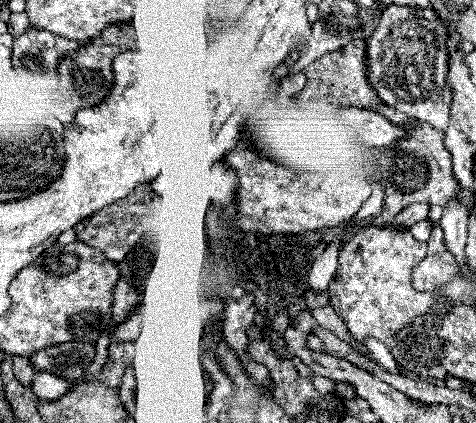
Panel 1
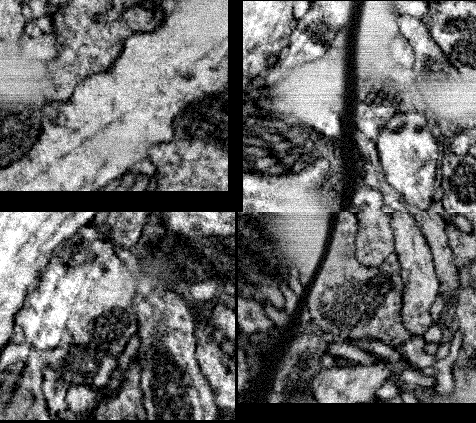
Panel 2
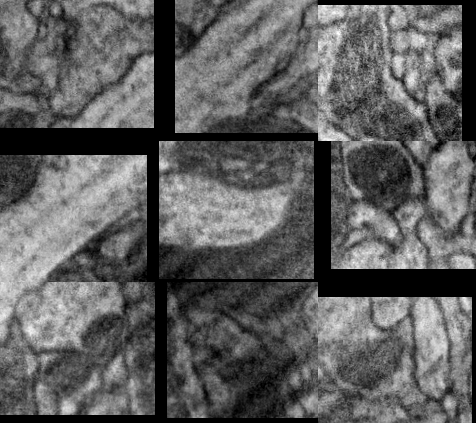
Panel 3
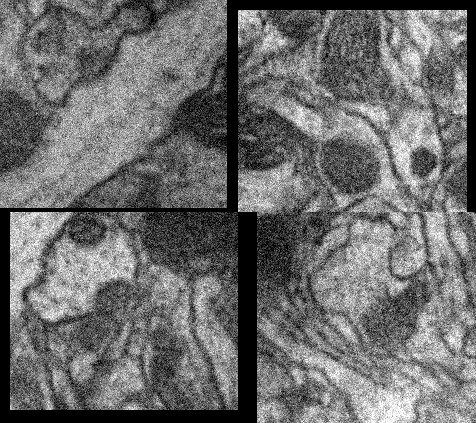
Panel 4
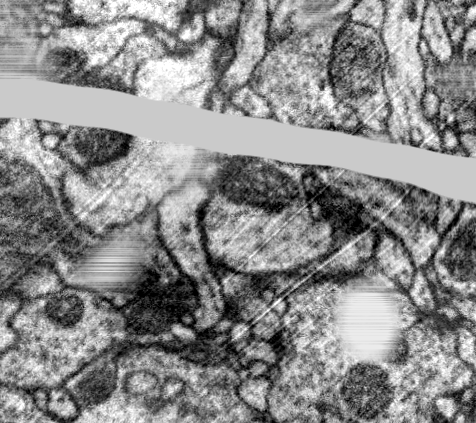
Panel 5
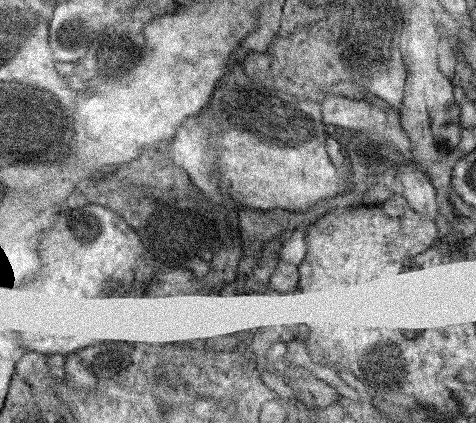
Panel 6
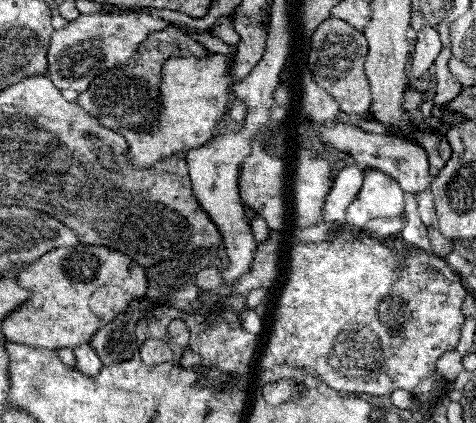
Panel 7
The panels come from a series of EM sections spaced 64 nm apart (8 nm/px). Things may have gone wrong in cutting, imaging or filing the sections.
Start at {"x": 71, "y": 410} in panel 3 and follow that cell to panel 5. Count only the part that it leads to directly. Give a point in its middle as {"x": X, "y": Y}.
{"x": 60, "y": 404}

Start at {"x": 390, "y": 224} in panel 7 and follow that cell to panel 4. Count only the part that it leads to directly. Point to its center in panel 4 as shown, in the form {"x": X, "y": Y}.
{"x": 397, "y": 217}

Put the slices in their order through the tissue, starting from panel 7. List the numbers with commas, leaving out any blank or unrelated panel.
7, 5, 6, 1, 4, 2, 3

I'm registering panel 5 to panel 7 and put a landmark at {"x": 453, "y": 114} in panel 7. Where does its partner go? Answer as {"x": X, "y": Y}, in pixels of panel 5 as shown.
{"x": 466, "y": 127}

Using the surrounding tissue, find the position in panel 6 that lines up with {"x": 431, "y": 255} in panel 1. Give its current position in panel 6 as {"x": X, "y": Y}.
{"x": 402, "y": 230}

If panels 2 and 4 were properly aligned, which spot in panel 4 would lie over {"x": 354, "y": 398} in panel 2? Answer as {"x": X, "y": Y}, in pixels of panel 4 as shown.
{"x": 400, "y": 413}

